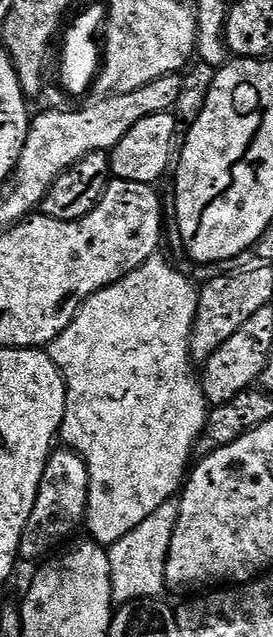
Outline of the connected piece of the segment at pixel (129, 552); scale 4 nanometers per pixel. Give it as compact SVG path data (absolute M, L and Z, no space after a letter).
M156 513L108 548L113 597L118 604L134 601L153 601L156 595L166 594L165 558L169 555L170 539L175 522L172 514Z

